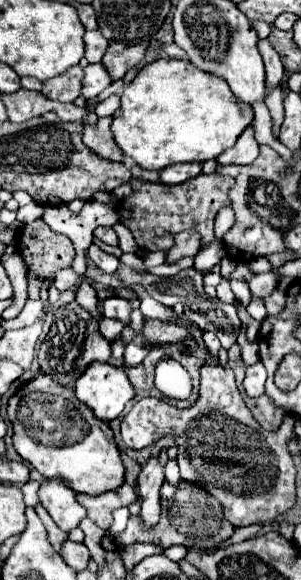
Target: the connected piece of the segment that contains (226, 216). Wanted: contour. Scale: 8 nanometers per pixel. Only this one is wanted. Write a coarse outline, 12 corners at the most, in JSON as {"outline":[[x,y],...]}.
{"outline":[[224,209],[215,217],[214,236],[222,241],[234,221],[234,211]]}

